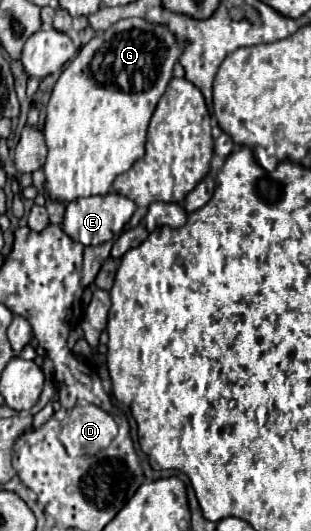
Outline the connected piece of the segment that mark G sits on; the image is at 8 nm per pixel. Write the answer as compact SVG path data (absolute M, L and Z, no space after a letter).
M129 18L113 24L105 32L99 32L79 50L79 56L67 64L47 104L47 120L43 128L49 148L43 166L47 178L45 190L53 202L73 202L87 194L107 194L111 192L115 178L127 172L133 162L143 158L149 120L171 80L173 64L179 54L181 46L165 26L149 24L141 18Z

